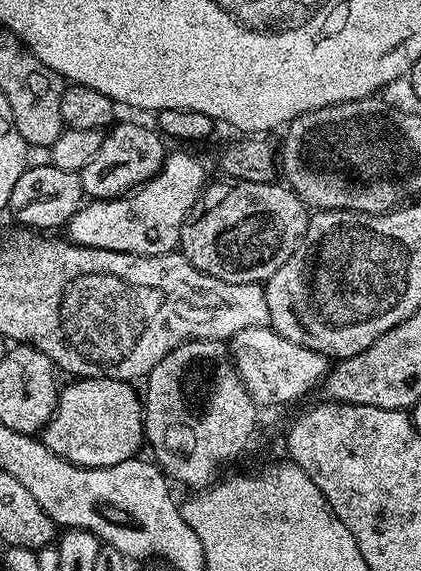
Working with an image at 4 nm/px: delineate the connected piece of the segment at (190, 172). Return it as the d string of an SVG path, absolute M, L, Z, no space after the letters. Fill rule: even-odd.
M171 151L162 161L161 168L134 191L111 200L90 200L83 203L77 214L70 219L68 239L71 244L79 244L85 248L116 250L141 256L163 256L166 252L173 252L179 247L178 239L182 233L186 216L202 195L202 190L207 183L206 168L202 165L200 157L193 156L190 152Z

